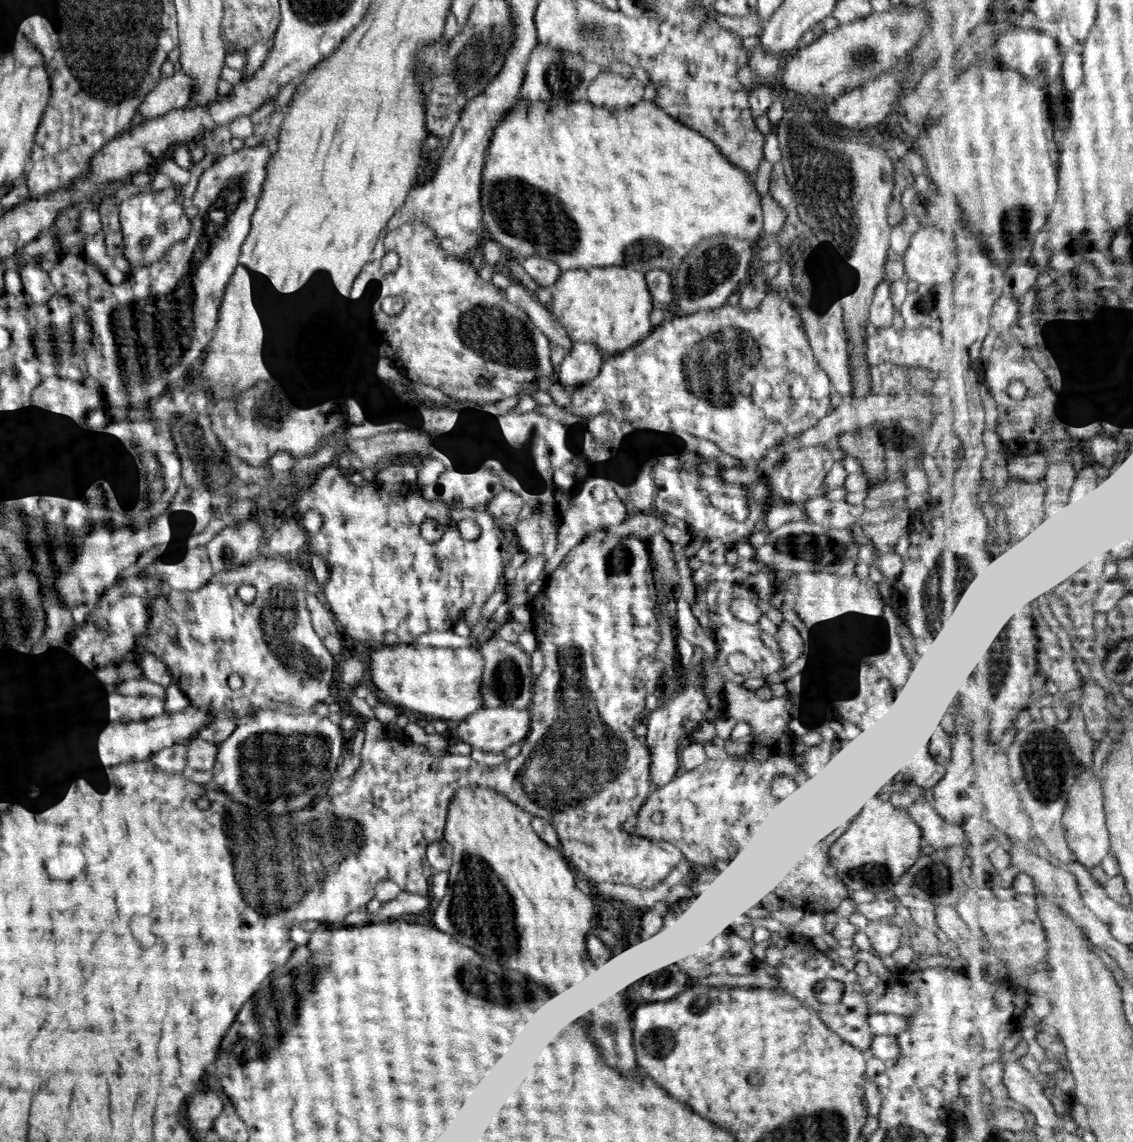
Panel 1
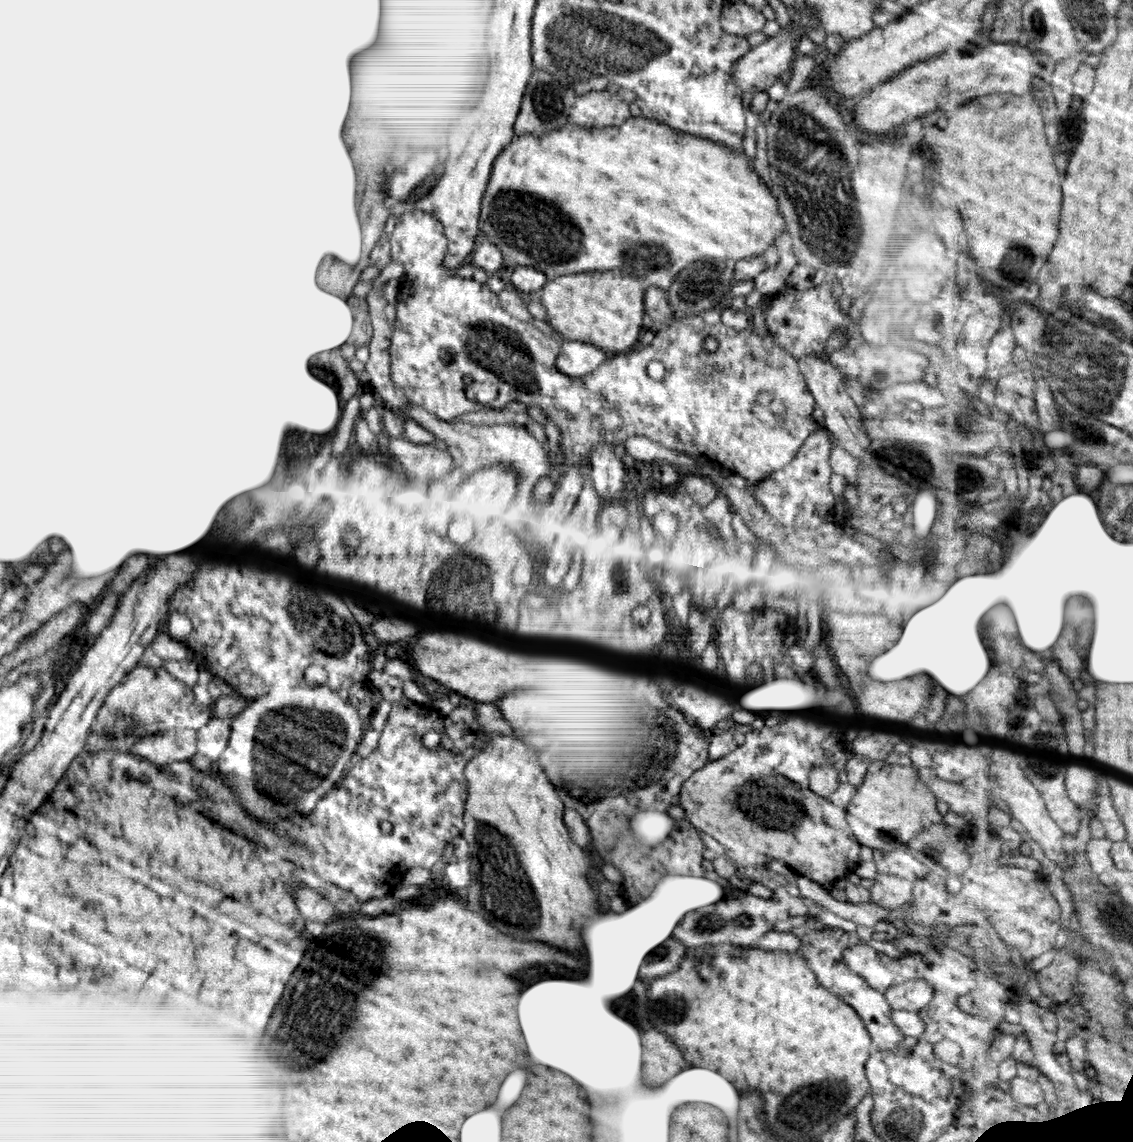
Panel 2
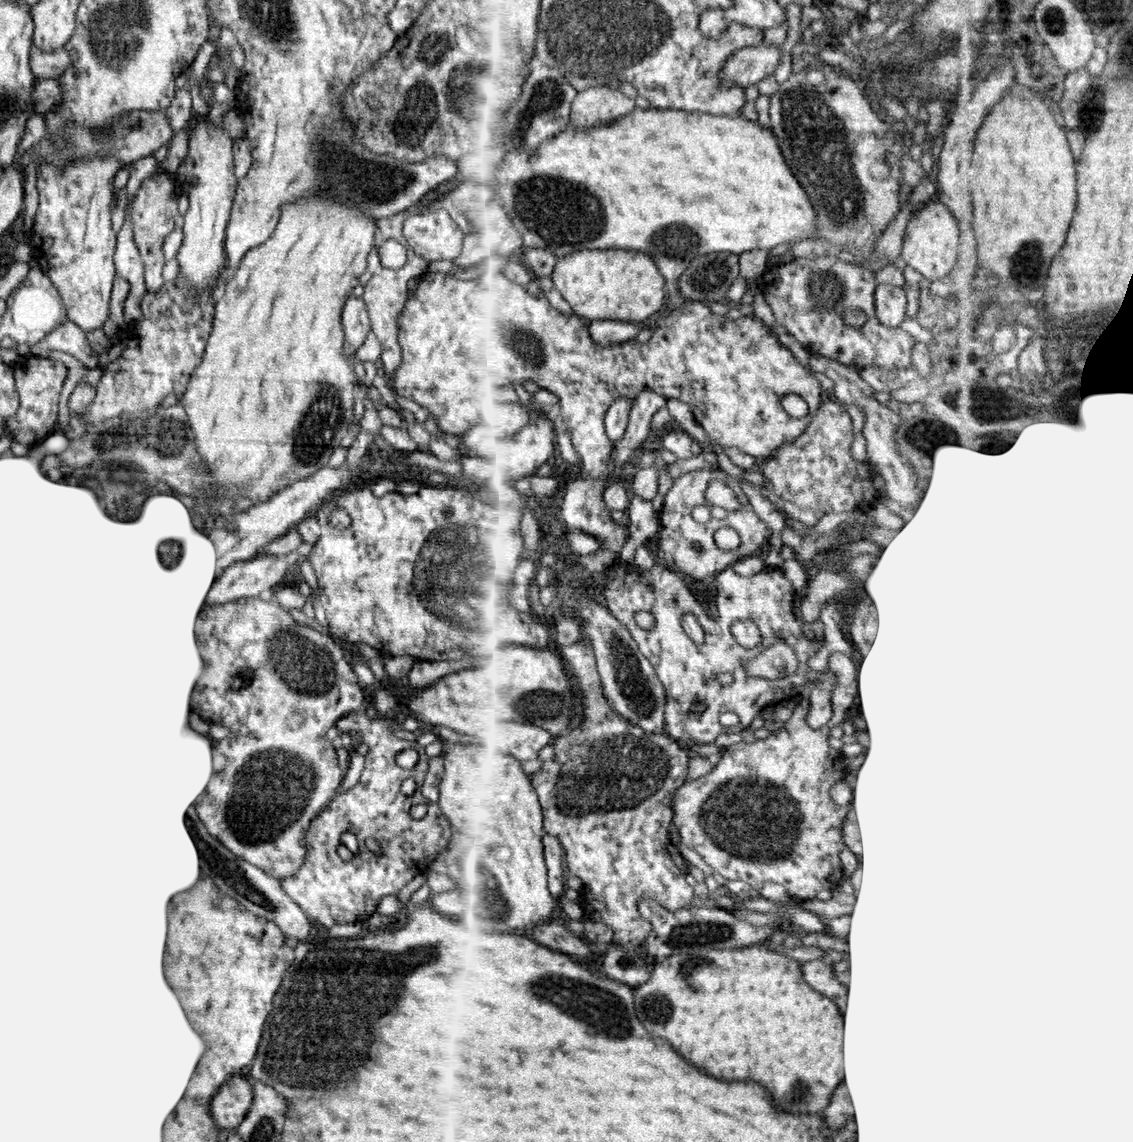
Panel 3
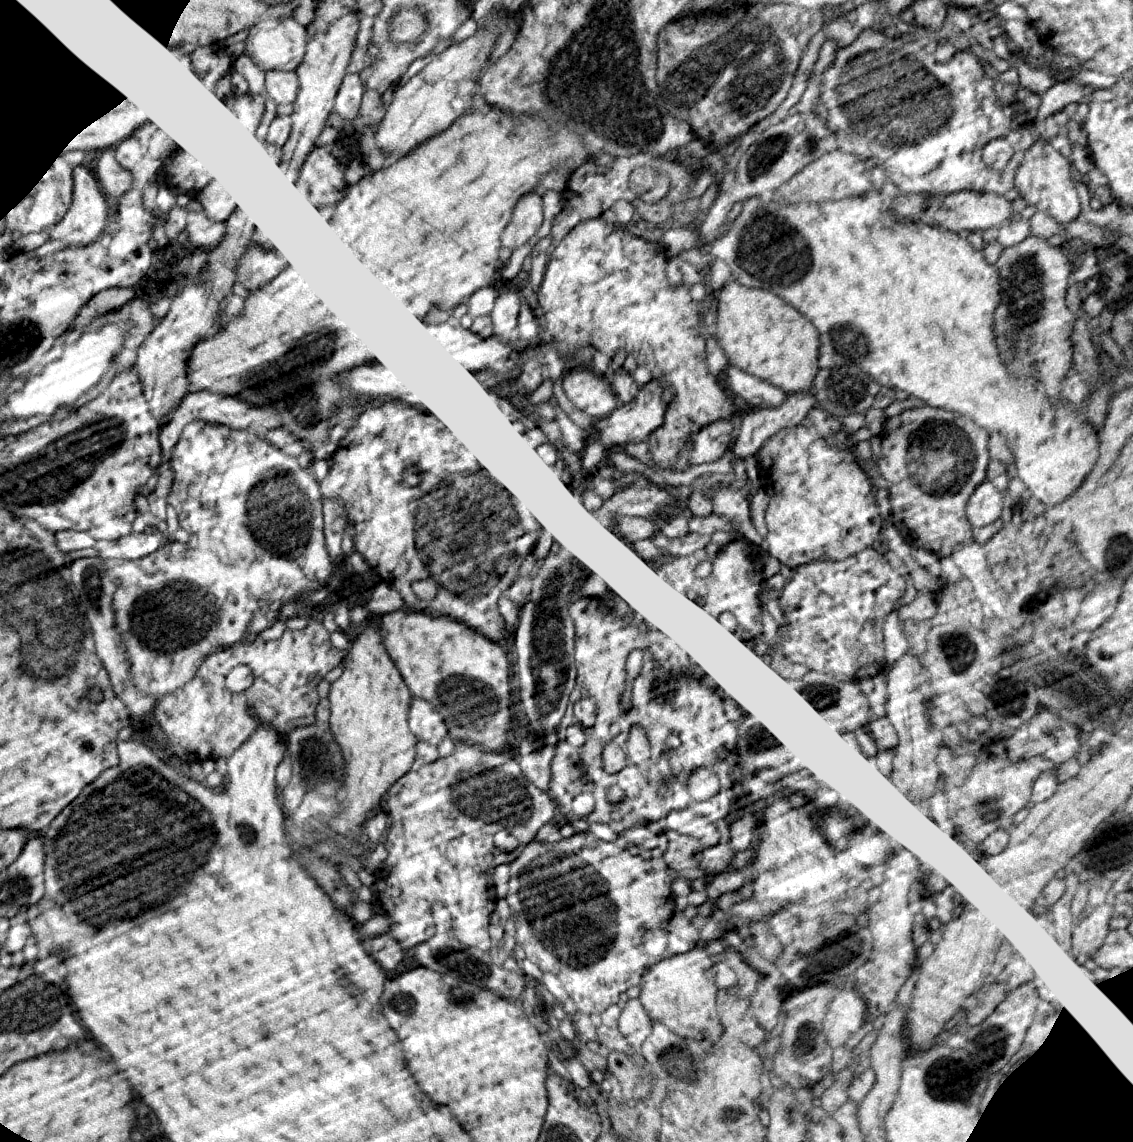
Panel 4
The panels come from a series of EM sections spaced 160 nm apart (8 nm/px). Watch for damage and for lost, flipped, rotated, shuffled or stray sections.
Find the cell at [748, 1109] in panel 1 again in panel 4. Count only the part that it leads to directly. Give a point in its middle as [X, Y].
[481, 1055]

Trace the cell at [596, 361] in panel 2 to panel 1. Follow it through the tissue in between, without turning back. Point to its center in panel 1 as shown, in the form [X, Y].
[583, 364]

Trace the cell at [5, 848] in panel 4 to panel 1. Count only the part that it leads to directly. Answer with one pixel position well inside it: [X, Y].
[206, 1108]

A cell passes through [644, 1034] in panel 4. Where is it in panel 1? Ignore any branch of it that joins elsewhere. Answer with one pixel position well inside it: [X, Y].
[885, 937]

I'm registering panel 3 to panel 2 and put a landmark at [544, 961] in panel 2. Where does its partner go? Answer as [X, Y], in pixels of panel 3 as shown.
[528, 970]

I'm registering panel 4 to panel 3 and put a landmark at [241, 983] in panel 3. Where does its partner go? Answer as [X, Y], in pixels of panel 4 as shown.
[67, 757]

